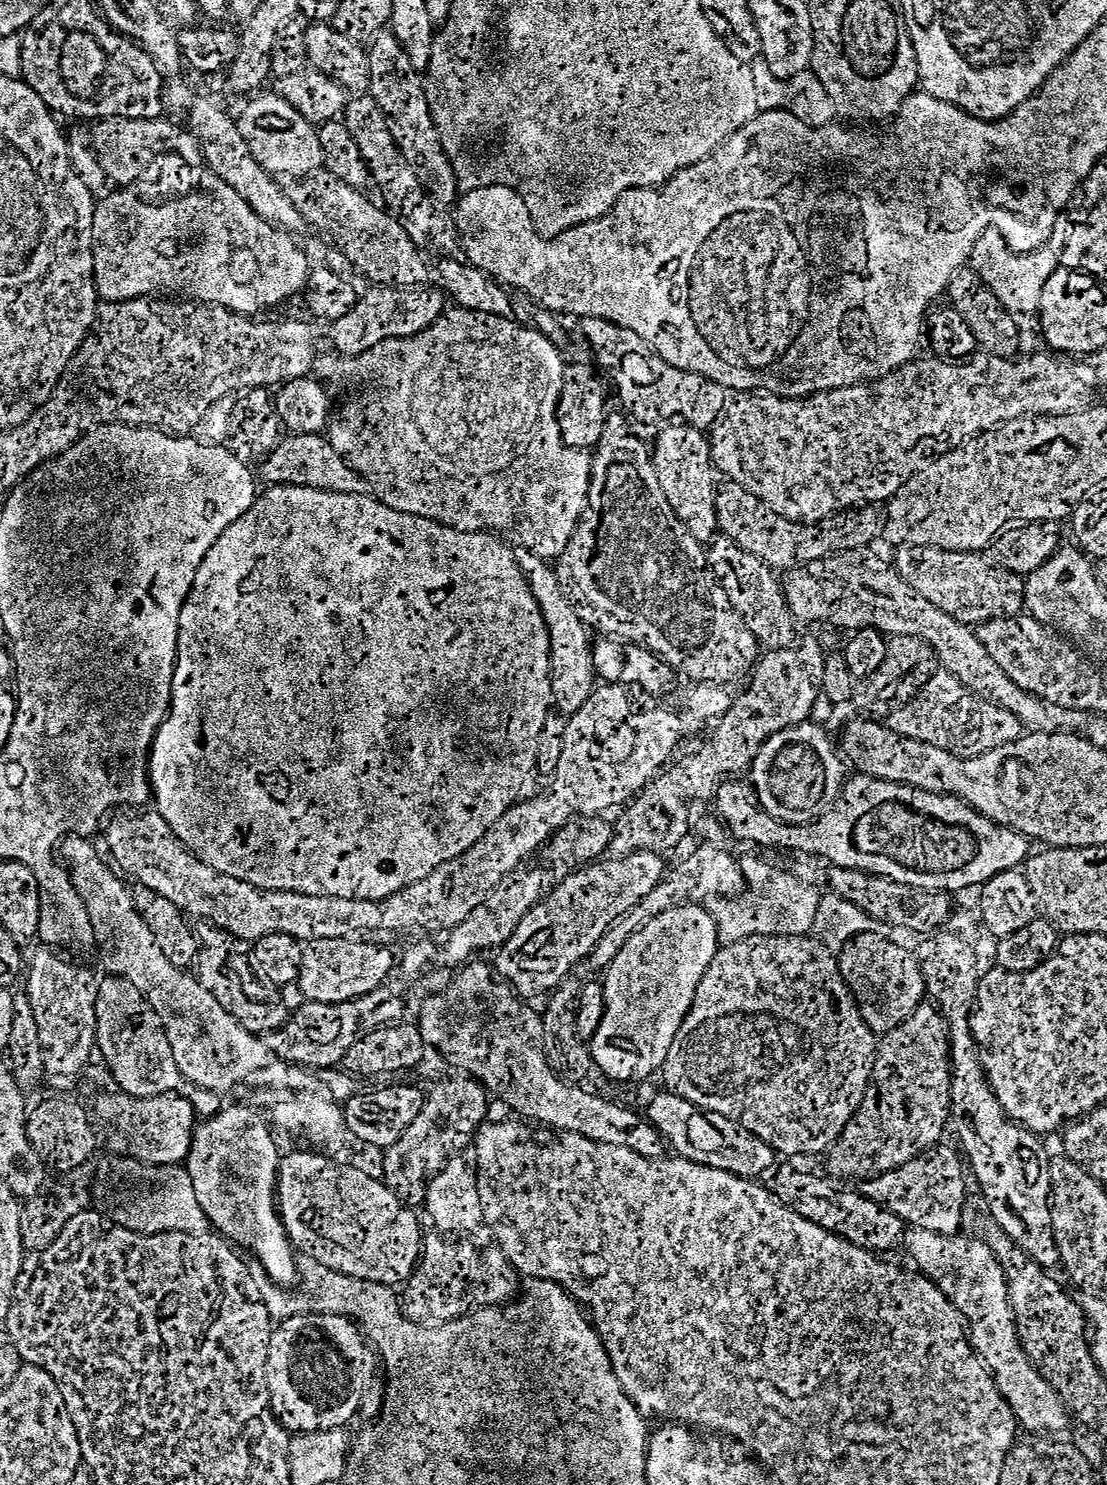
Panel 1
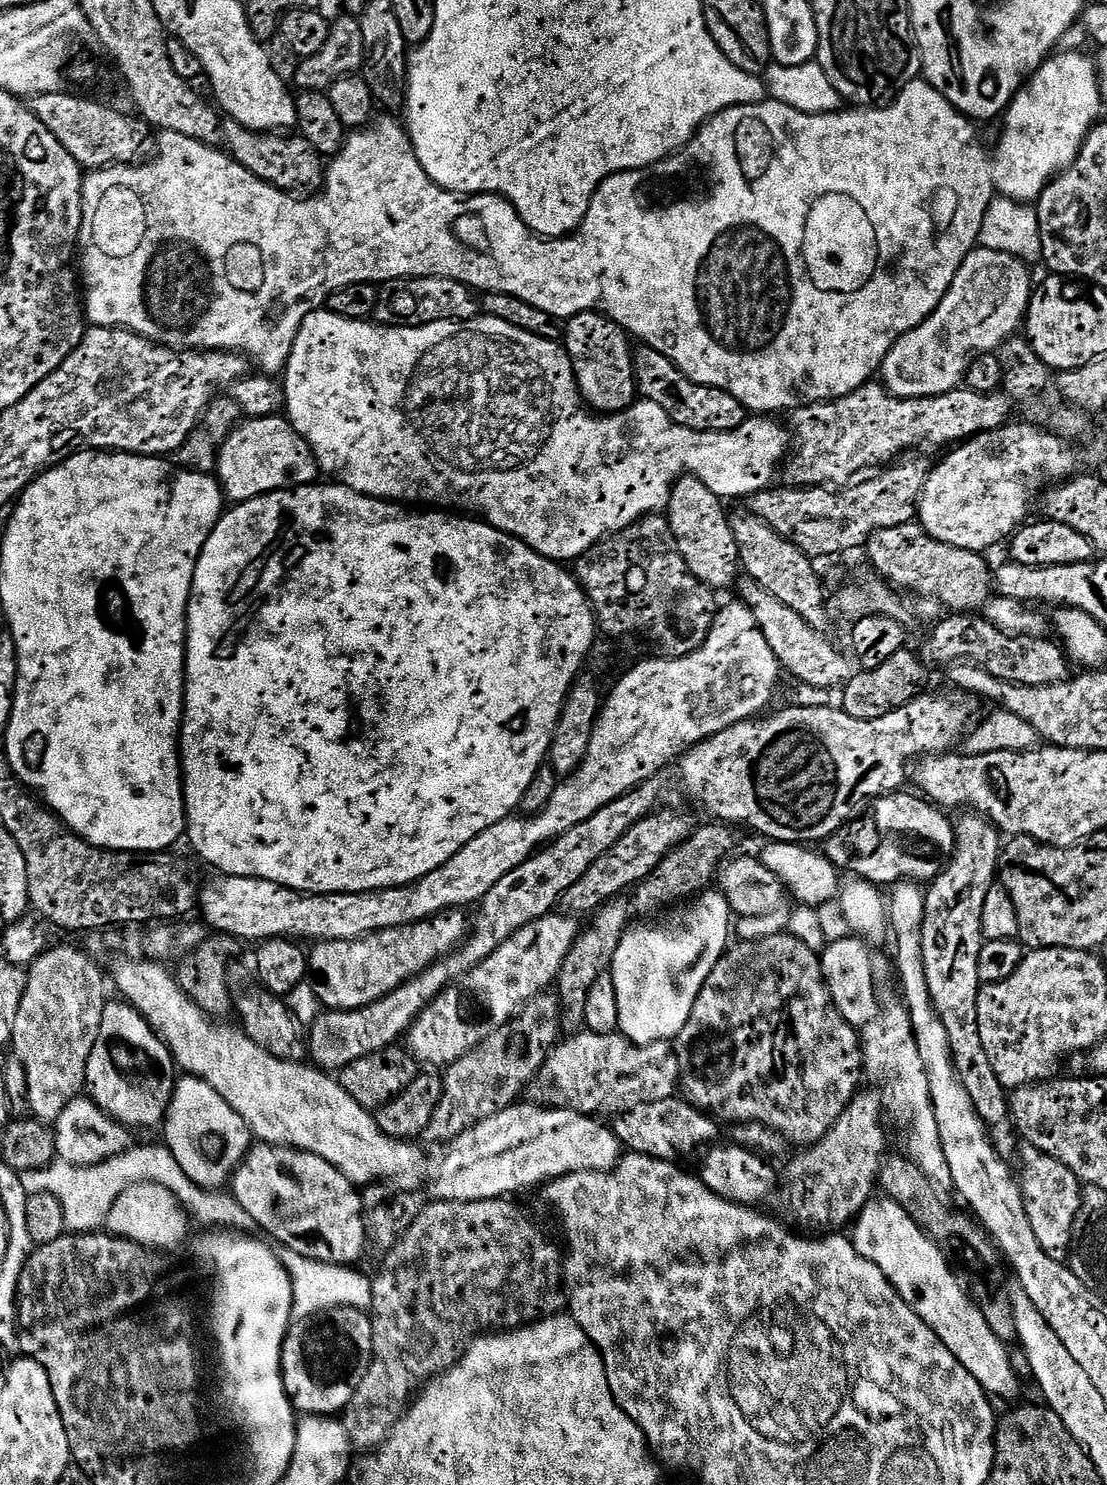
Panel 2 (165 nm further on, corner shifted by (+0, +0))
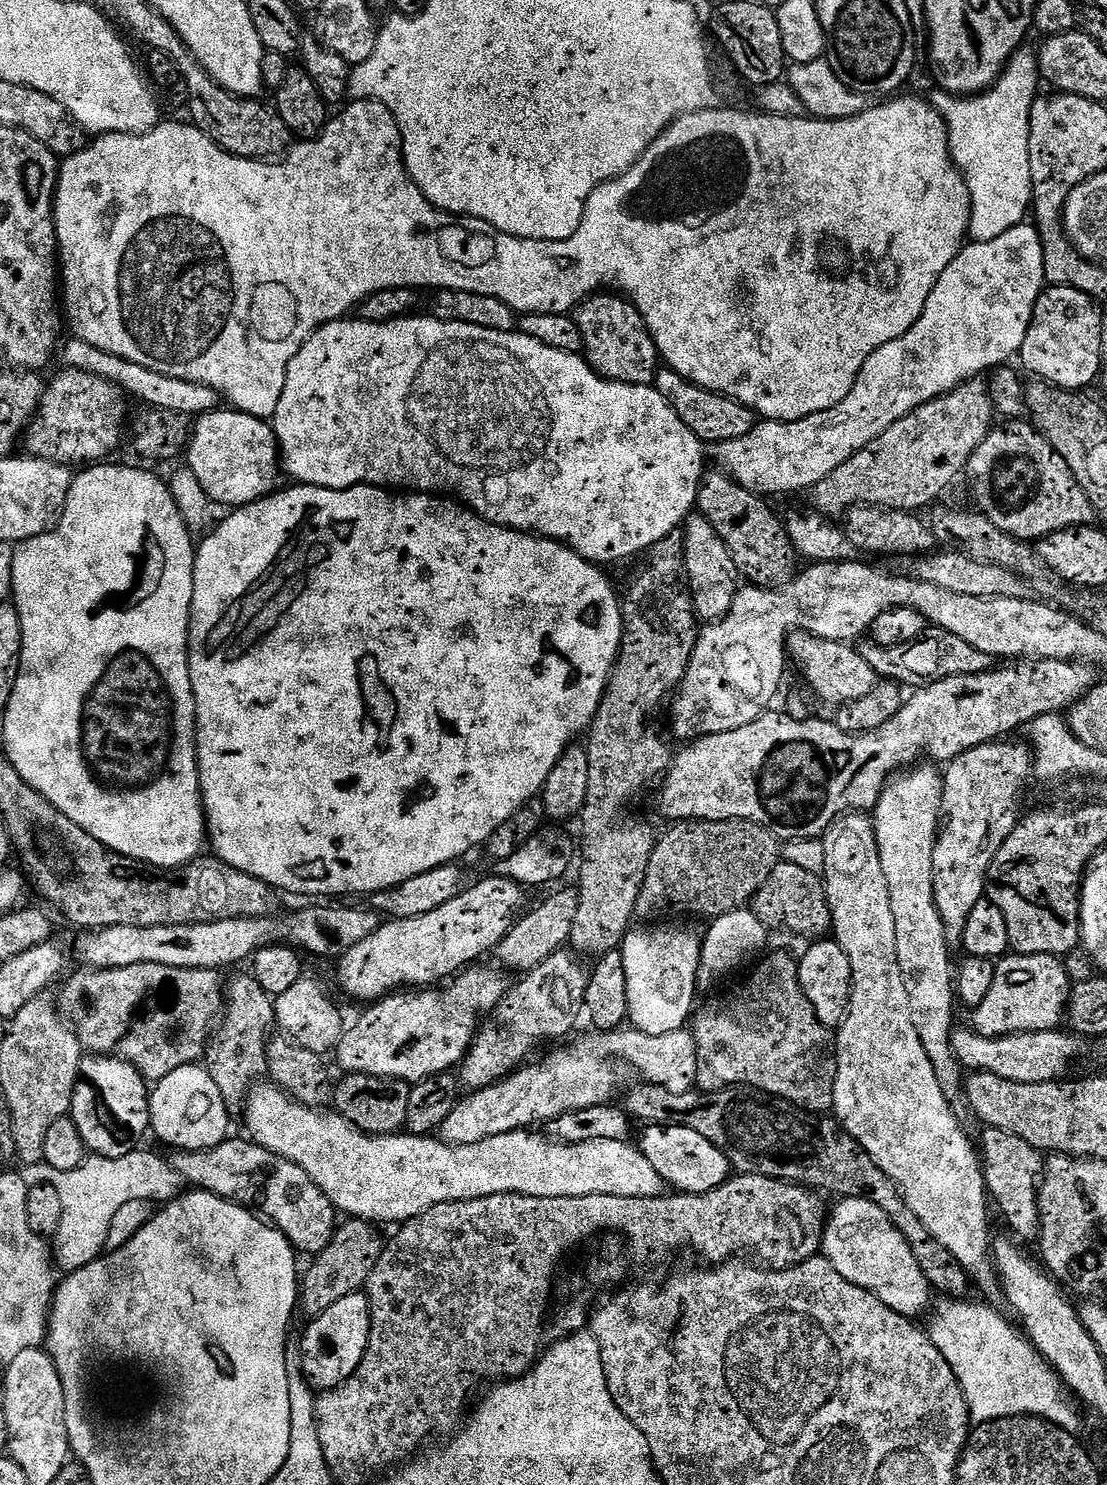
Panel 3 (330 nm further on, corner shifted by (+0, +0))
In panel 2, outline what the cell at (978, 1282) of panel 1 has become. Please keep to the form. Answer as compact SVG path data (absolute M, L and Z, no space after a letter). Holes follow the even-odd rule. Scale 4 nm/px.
M887 1198L869 1200L851 1225L850 1239L866 1262L874 1262L874 1266L886 1274L894 1290L898 1290L900 1297L916 1311L918 1318L934 1330L946 1350L950 1350L950 1354L954 1354L954 1358L958 1358L958 1362L974 1374L989 1397L1001 1396L1004 1400L1012 1400L1019 1394L1020 1380L1016 1377L1016 1368L1008 1353L1009 1345L999 1340L990 1326L986 1326L986 1318L982 1318L982 1310L972 1299L969 1289L956 1281L957 1273L948 1257L921 1230L918 1222L914 1222L914 1218L898 1206L898 1202Z

